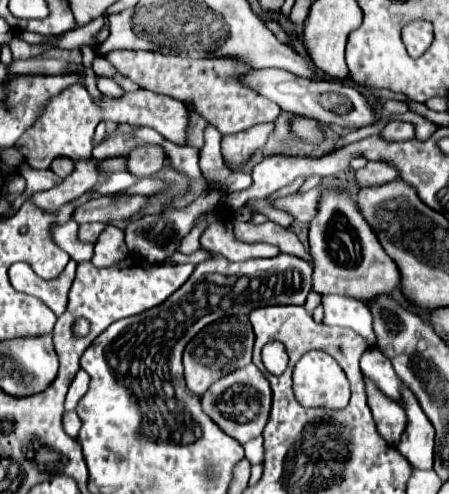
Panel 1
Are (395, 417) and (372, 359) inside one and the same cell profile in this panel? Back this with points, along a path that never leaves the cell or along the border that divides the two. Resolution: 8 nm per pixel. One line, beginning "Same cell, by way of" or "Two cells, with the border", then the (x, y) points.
Two cells, with the border (368, 381), (371, 382), (373, 386), (376, 386), (387, 398), (393, 399), (395, 402), (401, 402)

